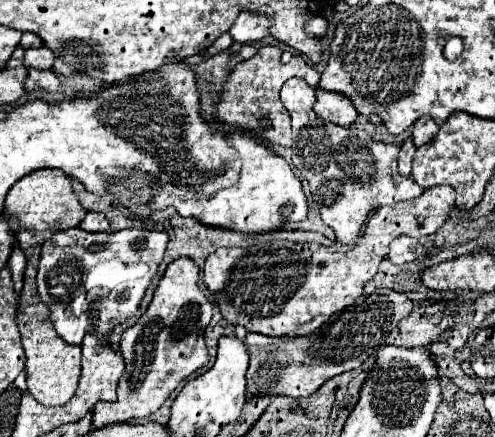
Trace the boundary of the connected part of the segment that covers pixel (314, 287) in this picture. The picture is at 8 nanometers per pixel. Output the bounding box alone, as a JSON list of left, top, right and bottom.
[204,186,456,336]

